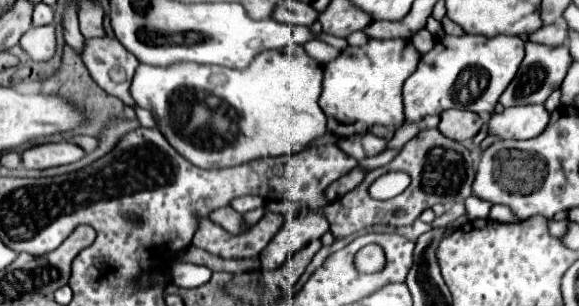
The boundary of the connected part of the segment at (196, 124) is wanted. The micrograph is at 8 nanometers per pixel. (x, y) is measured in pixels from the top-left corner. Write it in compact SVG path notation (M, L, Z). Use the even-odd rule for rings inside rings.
M298 45L298 53L294 51L264 51L256 55L246 71L236 71L218 65L198 65L198 63L176 63L170 67L152 67L152 65L138 65L134 81L130 85L130 95L138 107L148 109L160 133L168 139L168 143L190 163L202 169L220 169L220 167L234 167L252 159L260 157L280 157L300 153L308 147L308 143L326 133L326 117L318 105L322 93L322 77L324 69L318 61L310 59L304 47ZM208 97L218 97L220 101L228 103L238 115L238 121L232 121L232 127L224 129L220 109L210 109L206 105Z

